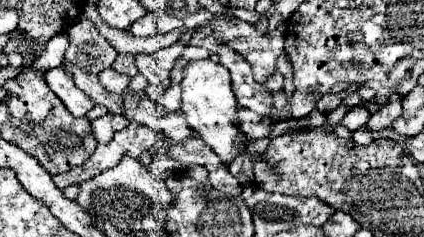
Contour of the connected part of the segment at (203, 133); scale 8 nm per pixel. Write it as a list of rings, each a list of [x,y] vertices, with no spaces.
[[[200,59],[200,61],[186,61],[182,65],[182,101],[180,101],[180,111],[184,113],[188,125],[214,149],[214,153],[224,161],[232,163],[236,155],[240,155],[244,149],[238,147],[238,133],[240,129],[236,127],[236,97],[230,87],[230,73],[226,67],[212,59]]]

